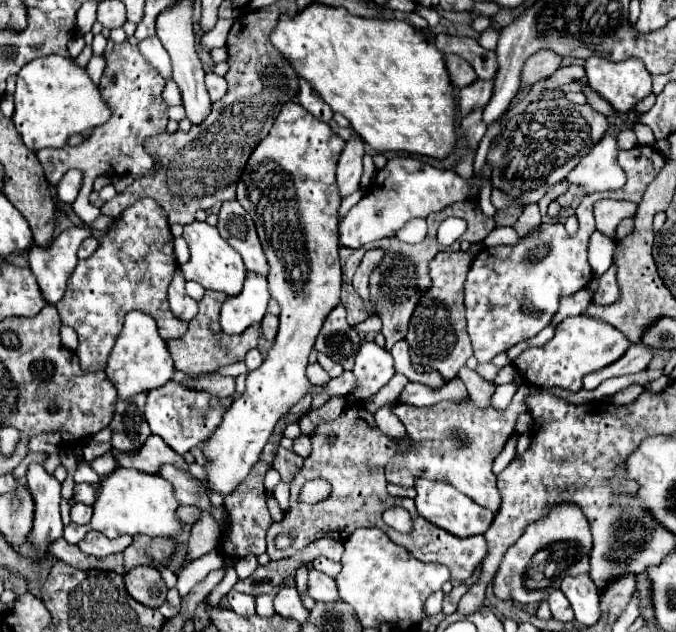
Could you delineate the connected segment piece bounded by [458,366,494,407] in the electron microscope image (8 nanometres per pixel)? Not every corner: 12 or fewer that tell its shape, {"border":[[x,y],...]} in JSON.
{"border":[[467,366],[458,377],[478,407],[490,407],[494,383]]}

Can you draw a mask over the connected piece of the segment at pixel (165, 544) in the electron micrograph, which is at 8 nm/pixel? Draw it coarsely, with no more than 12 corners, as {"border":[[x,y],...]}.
{"border":[[136,535],[123,551],[124,569],[166,563],[176,543],[166,537]]}

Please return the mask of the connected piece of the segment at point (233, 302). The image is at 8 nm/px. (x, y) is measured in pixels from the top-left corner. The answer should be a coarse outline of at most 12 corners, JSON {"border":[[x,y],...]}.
{"border":[[246,271],[244,289],[222,305],[224,333],[262,321],[268,281]]}

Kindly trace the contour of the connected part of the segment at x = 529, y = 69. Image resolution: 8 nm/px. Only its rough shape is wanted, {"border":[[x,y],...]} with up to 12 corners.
{"border":[[552,49],[534,53],[522,71],[522,85],[550,77],[562,63]]}

